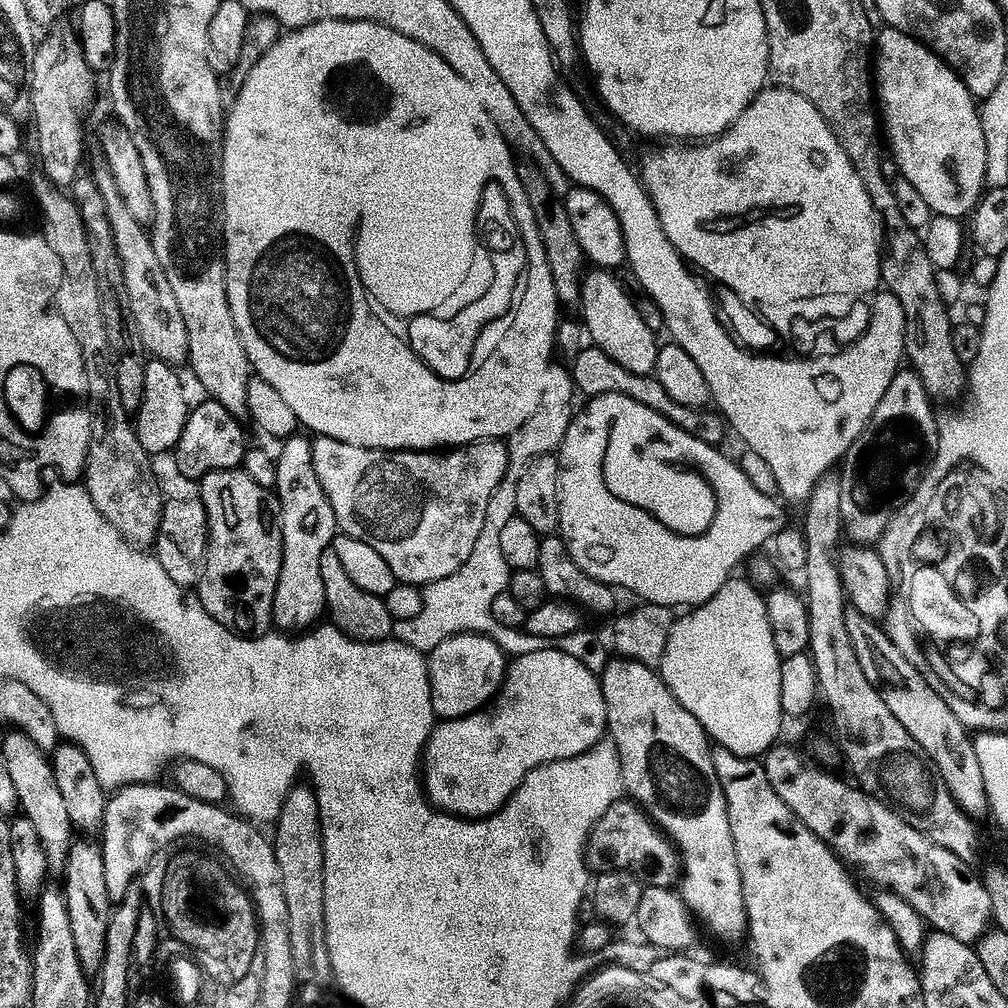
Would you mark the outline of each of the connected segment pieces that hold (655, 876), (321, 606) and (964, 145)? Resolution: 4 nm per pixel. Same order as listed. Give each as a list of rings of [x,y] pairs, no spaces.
[[[631,798],[617,800],[606,814],[602,814],[588,839],[586,859],[593,873],[630,872],[653,888],[672,890],[682,879],[682,861],[676,845]]]
[[[303,435],[289,436],[283,441],[279,445],[280,457],[276,460],[276,492],[280,495],[278,519],[284,539],[284,553],[282,574],[274,594],[272,622],[284,634],[303,633],[319,621],[316,619],[320,615],[325,615],[328,603],[326,589],[322,587],[322,554],[330,551],[338,535],[330,498],[322,482],[318,482],[318,470],[314,470],[312,440]]]
[[[884,26],[879,29],[874,40],[874,76],[878,81],[878,104],[882,109],[882,128],[888,131],[888,140],[892,143],[892,156],[896,159],[896,164],[900,167],[899,175],[911,182],[911,184],[922,193],[922,199],[930,205],[930,210],[937,217],[946,220],[967,221],[976,211],[986,191],[986,162],[988,161],[988,151],[986,150],[986,134],[982,134],[982,122],[978,111],[977,101],[968,92],[960,77],[932,51],[913,36],[907,36],[904,32],[899,32],[893,28]]]

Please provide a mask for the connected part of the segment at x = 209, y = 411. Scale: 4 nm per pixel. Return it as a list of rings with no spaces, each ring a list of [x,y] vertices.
[[[204,398],[188,414],[186,430],[174,449],[176,468],[188,480],[199,482],[218,470],[237,470],[248,456],[248,436],[244,433],[241,417],[230,414],[217,400]]]

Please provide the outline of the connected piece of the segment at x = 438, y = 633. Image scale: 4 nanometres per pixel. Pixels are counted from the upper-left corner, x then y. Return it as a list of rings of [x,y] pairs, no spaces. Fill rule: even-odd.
[[[553,366],[546,375],[546,386],[542,390],[542,402],[538,402],[538,410],[534,410],[531,418],[513,436],[507,437],[506,478],[498,482],[498,490],[494,490],[494,498],[490,498],[490,506],[486,510],[486,526],[482,526],[482,534],[474,545],[474,554],[470,554],[462,570],[423,589],[424,605],[418,618],[393,623],[392,635],[401,644],[410,646],[415,652],[431,654],[435,648],[442,646],[442,642],[455,636],[471,634],[490,638],[510,658],[521,655],[521,629],[502,626],[502,622],[494,618],[494,600],[503,592],[509,591],[513,574],[502,554],[502,530],[517,517],[518,485],[530,462],[534,462],[539,456],[553,455],[563,444],[572,425],[576,400],[578,401],[576,383],[572,380],[569,369]]]

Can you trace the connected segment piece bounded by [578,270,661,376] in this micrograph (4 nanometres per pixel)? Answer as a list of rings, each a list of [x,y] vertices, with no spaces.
[[[592,270],[588,277],[583,277],[578,301],[578,309],[584,315],[583,327],[587,335],[588,332],[592,335],[591,343],[601,348],[610,358],[614,358],[618,366],[626,366],[626,370],[639,376],[651,376],[655,373],[661,350],[661,345],[656,344],[657,333],[642,322],[635,299],[628,297],[627,290],[612,276],[615,275],[608,270]]]

